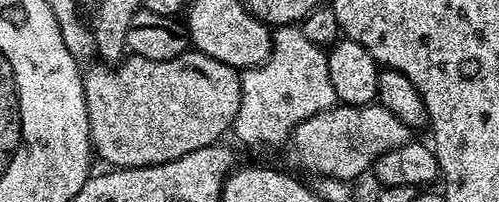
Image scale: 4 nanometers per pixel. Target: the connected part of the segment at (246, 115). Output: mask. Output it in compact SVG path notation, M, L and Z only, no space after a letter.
M281 25L272 32L273 48L258 67L240 72L241 104L231 131L241 143L265 147L268 143L284 144L300 123L320 111L334 106L331 72L327 69L328 54L311 45L303 37L300 26Z

